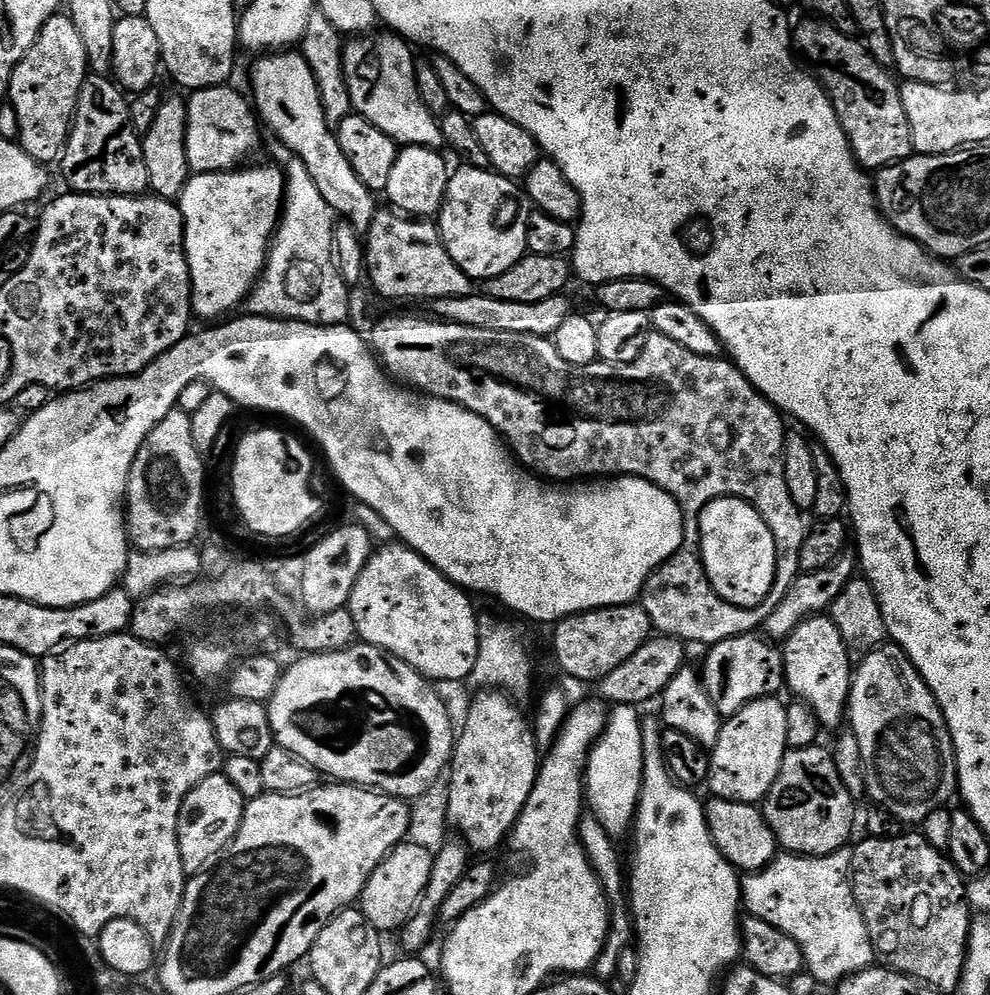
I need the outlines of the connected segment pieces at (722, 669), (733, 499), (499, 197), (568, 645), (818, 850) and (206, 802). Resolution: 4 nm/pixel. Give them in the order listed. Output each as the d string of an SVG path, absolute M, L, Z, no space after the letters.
M749 634L726 638L722 642L711 645L707 652L708 657L704 660L704 668L702 667L704 689L710 694L710 702L714 702L714 706L722 718L738 714L738 710L742 710L750 702L761 700L763 696L769 694L779 693L779 688L783 689L785 687L784 653L773 641L763 635Z
M723 496L703 508L696 517L700 534L700 553L711 588L719 596L739 608L753 608L770 592L777 566L773 532L756 508L736 496Z
M460 166L448 177L446 194L438 213L440 237L457 266L473 282L506 274L528 252L526 226L533 207L517 181L488 168Z
M633 602L567 616L555 625L554 631L552 652L561 670L576 680L595 682L610 674L610 670L618 670L618 666L622 666L630 654L638 654L640 647L653 635L654 629L646 610Z
M820 747L793 748L785 752L778 778L762 801L762 811L776 843L788 854L828 856L849 843L847 840L851 838L852 827L856 824L857 801L850 794L850 790L842 786L842 778L838 778L838 766L834 766L831 751L827 747Z
M223 774L198 782L198 786L186 794L178 818L178 850L182 854L185 873L205 871L227 849L240 828L245 803L242 794L238 794L238 789L230 783L230 778Z

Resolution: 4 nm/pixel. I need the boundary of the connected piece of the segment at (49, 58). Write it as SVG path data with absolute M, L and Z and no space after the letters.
M67 14L51 16L46 26L42 26L34 46L30 46L26 58L18 62L8 91L8 103L14 114L18 114L18 143L37 164L52 166L55 160L57 163L63 157L76 103L89 75L86 46L78 35L78 26L74 26Z

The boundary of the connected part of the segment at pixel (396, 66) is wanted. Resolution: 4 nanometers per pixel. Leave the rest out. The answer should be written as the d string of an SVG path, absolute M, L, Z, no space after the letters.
M364 34L349 39L344 45L344 77L355 115L378 126L378 130L395 140L397 145L443 149L445 142L440 121L426 110L418 94L417 57L412 56L409 41L395 34L376 35Z

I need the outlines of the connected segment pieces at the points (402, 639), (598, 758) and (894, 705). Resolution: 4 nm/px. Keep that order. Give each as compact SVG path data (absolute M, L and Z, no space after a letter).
M403 542L377 547L354 582L347 609L356 623L357 637L406 662L429 681L465 680L471 677L480 649L480 621L472 609L473 597L447 580L429 560Z
M617 704L611 709L608 717L608 725L604 728L604 733L596 739L596 745L592 747L592 752L588 755L588 767L584 769L584 787L586 789L586 804L590 809L591 815L598 818L598 822L603 826L609 834L614 838L627 837L630 829L636 819L636 807L640 801L640 791L642 790L642 782L644 781L644 747L642 746L642 716L639 716L637 709L630 704Z
M885 642L881 644L879 648L874 649L865 660L859 661L859 663L855 665L852 688L848 692L848 711L846 716L850 721L850 731L858 738L858 750L862 750L862 762L864 763L864 790L867 799L872 799L873 801L871 803L873 805L883 808L884 811L891 814L895 820L900 821L901 825L923 825L924 820L930 818L930 814L941 811L941 809L947 805L944 803L946 803L952 795L954 797L957 795L956 751L952 745L952 735L948 729L948 723L942 714L942 710L938 706L938 702L934 698L934 694L930 690L930 686L926 686L922 674L918 674L918 670L910 662L908 655L905 654L897 644Z

